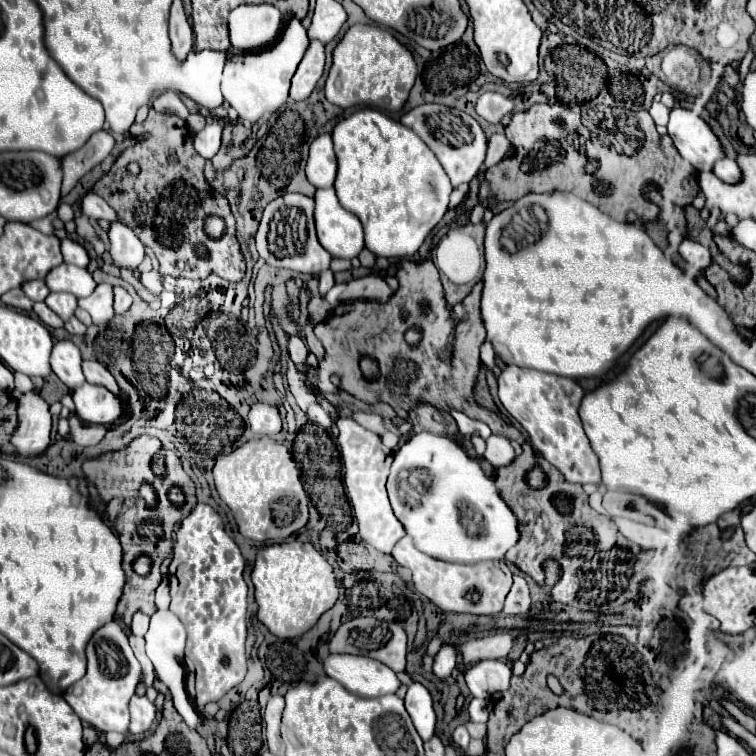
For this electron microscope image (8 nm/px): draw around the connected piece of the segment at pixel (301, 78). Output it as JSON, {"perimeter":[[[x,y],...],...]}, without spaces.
{"perimeter":[[[311,40],[293,80],[291,80],[291,100],[307,100],[309,94],[313,92],[317,80],[323,74],[323,66],[325,66],[325,48],[321,42]]]}

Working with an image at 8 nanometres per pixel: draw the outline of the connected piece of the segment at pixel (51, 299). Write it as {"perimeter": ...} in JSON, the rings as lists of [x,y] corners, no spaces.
{"perimeter":[[[51,292],[45,300],[45,304],[57,312],[57,316],[61,316],[65,322],[73,316],[75,308],[77,308],[77,298],[71,294],[55,294]]]}

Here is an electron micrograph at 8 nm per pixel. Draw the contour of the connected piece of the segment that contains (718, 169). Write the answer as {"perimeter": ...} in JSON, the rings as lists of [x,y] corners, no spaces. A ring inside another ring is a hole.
{"perimeter":[[[721,158],[721,160],[717,160],[717,162],[713,164],[713,174],[717,174],[719,178],[723,178],[723,182],[729,182],[729,184],[741,180],[741,170],[739,170],[737,162],[731,160],[731,158]]]}

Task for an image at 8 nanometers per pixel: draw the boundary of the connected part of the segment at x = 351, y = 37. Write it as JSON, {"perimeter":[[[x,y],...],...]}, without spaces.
{"perimeter":[[[355,24],[333,50],[333,64],[325,82],[325,98],[341,108],[371,106],[383,112],[399,112],[415,84],[417,66],[411,52],[385,28]]]}

